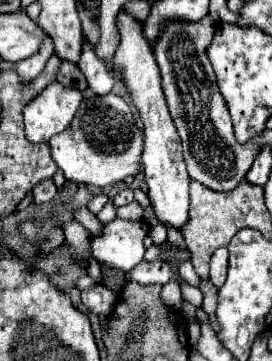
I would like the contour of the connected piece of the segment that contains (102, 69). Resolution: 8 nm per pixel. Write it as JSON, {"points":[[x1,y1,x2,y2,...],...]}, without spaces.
{"points":[[83,38,83,54,81,54,77,66,85,74,89,88,95,94,109,94,111,92,115,76,107,68,105,60,99,60,99,56,95,56,95,48,91,48,91,44,85,42,85,38]]}

